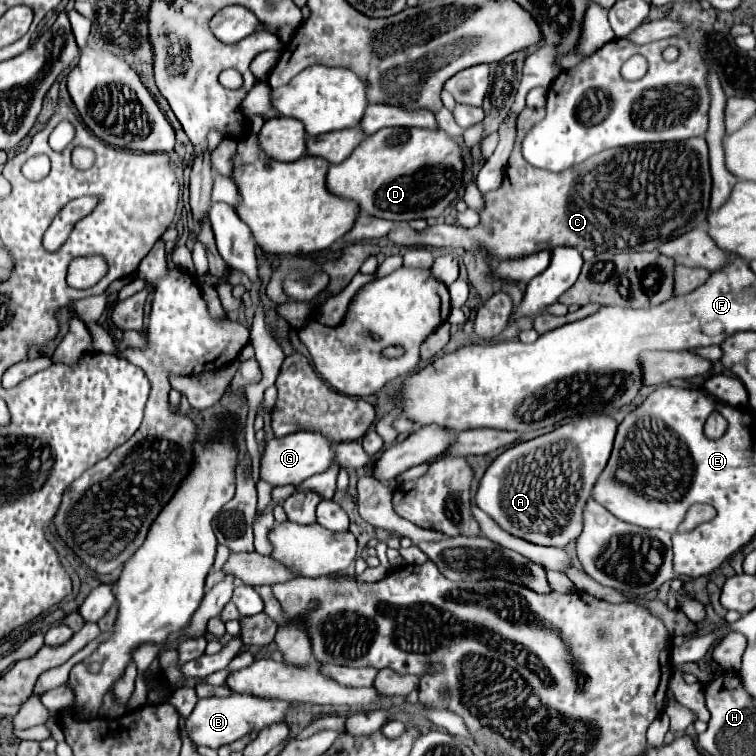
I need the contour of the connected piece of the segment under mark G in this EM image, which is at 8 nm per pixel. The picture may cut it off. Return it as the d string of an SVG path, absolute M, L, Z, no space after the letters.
M301 430L301 432L287 434L283 438L271 438L267 442L261 458L261 478L267 480L271 486L279 486L279 484L299 486L305 478L329 470L331 462L335 462L335 448L331 438L319 432Z

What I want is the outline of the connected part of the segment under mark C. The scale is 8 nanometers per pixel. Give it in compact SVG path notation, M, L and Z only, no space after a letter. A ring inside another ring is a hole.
M525 108L519 114L517 138L503 184L499 190L483 196L483 222L477 230L435 224L417 232L401 222L387 238L399 246L465 250L477 242L493 260L505 260L539 250L553 250L557 246L591 248L595 252L649 252L705 224L709 214L711 174L703 138L611 148L581 166L555 174L527 164L521 156L521 142L527 130L539 122L543 114L545 108ZM635 166L643 166L643 176L635 176Z

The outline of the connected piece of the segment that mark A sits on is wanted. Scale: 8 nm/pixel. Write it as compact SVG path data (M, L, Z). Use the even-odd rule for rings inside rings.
M589 416L589 418L577 418L565 426L559 426L549 434L507 448L503 454L499 454L493 460L493 464L483 474L475 494L475 504L511 536L517 536L521 540L539 546L565 548L567 544L575 542L583 530L583 508L591 496L593 484L607 466L613 448L615 430L617 424L613 418Z

